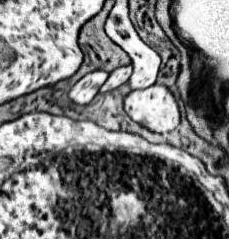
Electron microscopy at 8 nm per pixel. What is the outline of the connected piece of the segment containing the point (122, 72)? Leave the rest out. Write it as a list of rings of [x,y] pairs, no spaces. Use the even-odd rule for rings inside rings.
[[[131,64],[113,70],[113,72],[109,74],[109,80],[101,86],[101,92],[107,92],[107,90],[115,90],[115,88],[119,88],[121,84],[125,84],[125,82],[129,80],[131,72],[133,72],[133,70],[131,70]]]

